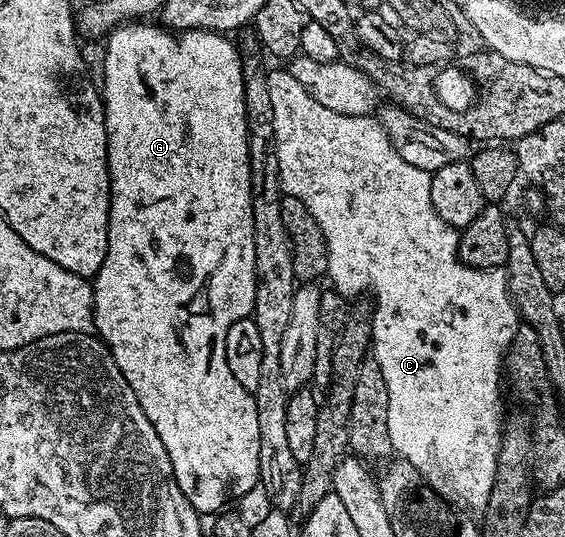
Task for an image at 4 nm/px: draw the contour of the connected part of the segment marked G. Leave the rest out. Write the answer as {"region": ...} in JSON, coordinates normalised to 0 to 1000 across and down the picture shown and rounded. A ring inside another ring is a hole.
{"region":[[[225,41],[193,61],[188,82],[188,106],[181,112],[181,156],[177,149],[177,179],[184,188],[188,205],[188,277],[191,279],[191,317],[195,318],[195,404],[191,406],[191,466],[184,473],[184,488],[177,495],[173,508],[163,516],[163,534],[166,540],[166,618],[175,633],[186,641],[188,648],[198,659],[205,682],[212,682],[212,696],[234,719],[234,734],[241,734],[241,749],[262,771],[262,786],[283,808],[283,823],[290,823],[290,838],[297,838],[297,853],[304,860],[304,875],[326,927],[347,948],[352,957],[379,953],[386,957],[402,944],[400,922],[409,916],[414,927],[428,926],[450,905],[458,901],[462,875],[460,853],[460,791],[455,778],[455,749],[451,739],[425,711],[418,711],[418,696],[411,696],[411,682],[404,682],[400,665],[400,624],[404,615],[418,600],[437,594],[450,579],[450,557],[453,555],[457,536],[457,514],[453,507],[453,458],[448,454],[448,413],[446,406],[446,361],[442,359],[442,322],[446,318],[446,292],[439,287],[439,242],[435,240],[435,207],[432,205],[432,160],[428,153],[428,114],[421,97],[414,91],[414,82],[405,73],[405,65],[377,56],[338,56],[324,60],[313,67],[285,50],[269,52],[258,45],[262,41]]]}

